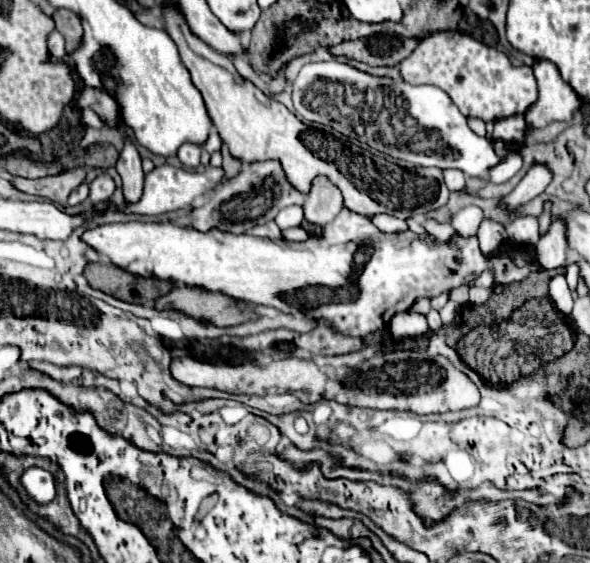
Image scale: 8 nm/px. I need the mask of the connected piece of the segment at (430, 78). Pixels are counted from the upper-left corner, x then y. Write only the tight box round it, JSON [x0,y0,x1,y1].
[401,32,537,122]

